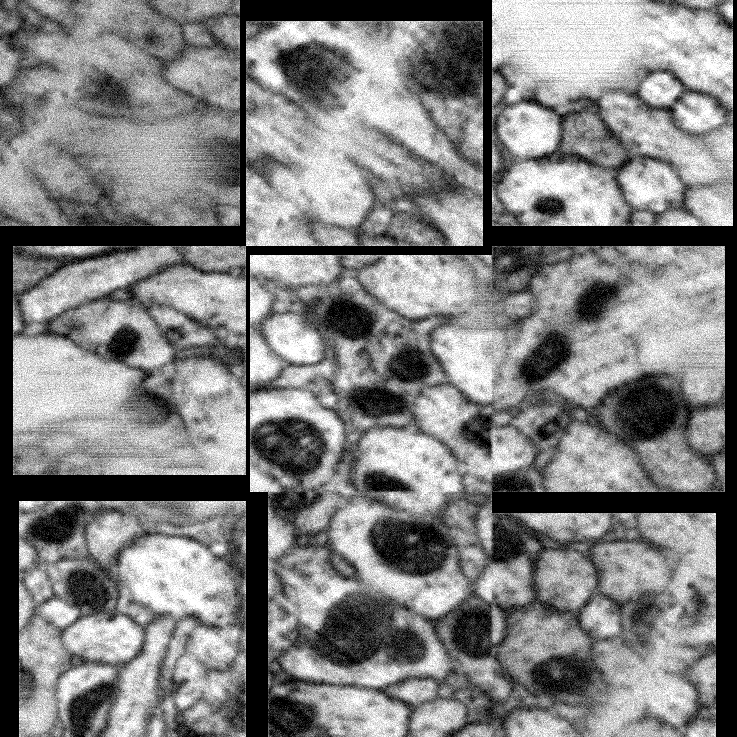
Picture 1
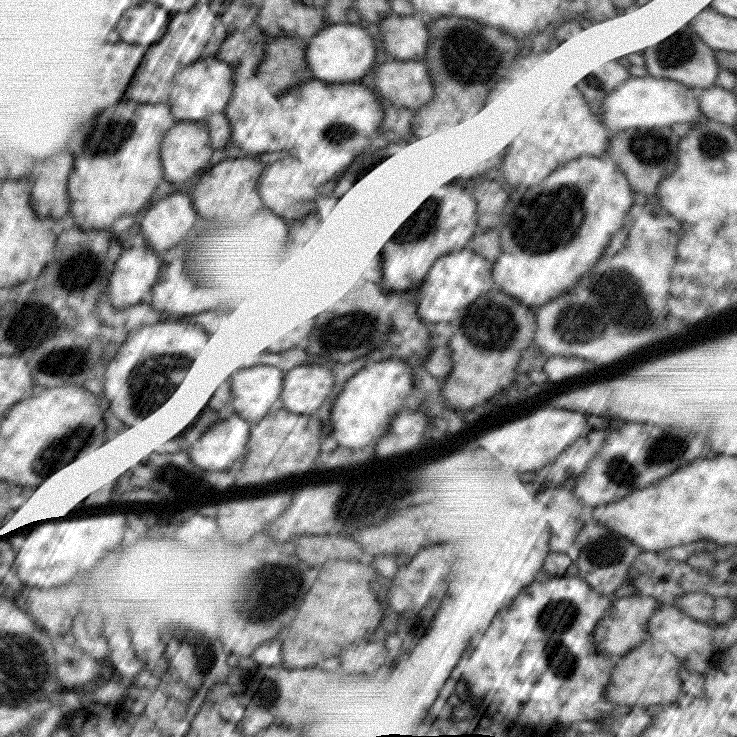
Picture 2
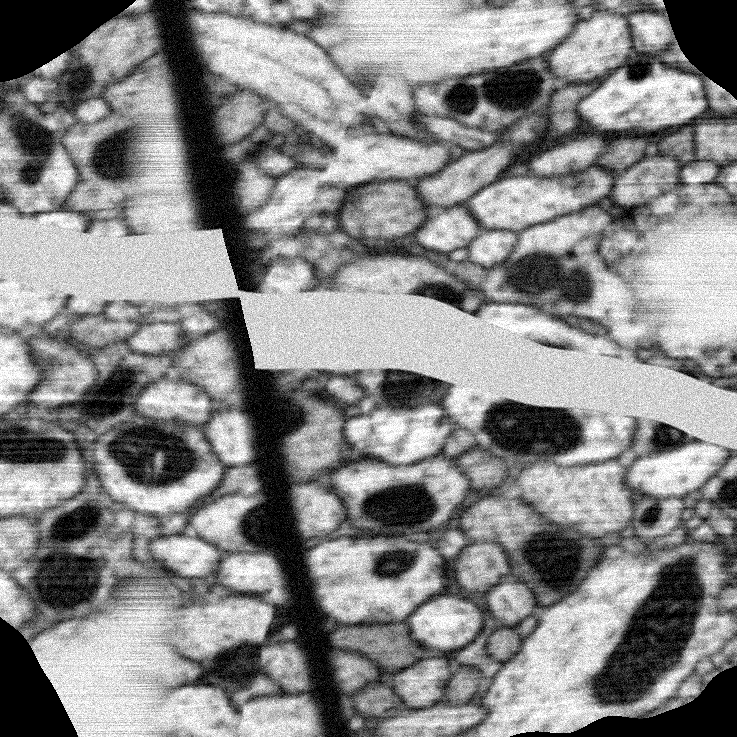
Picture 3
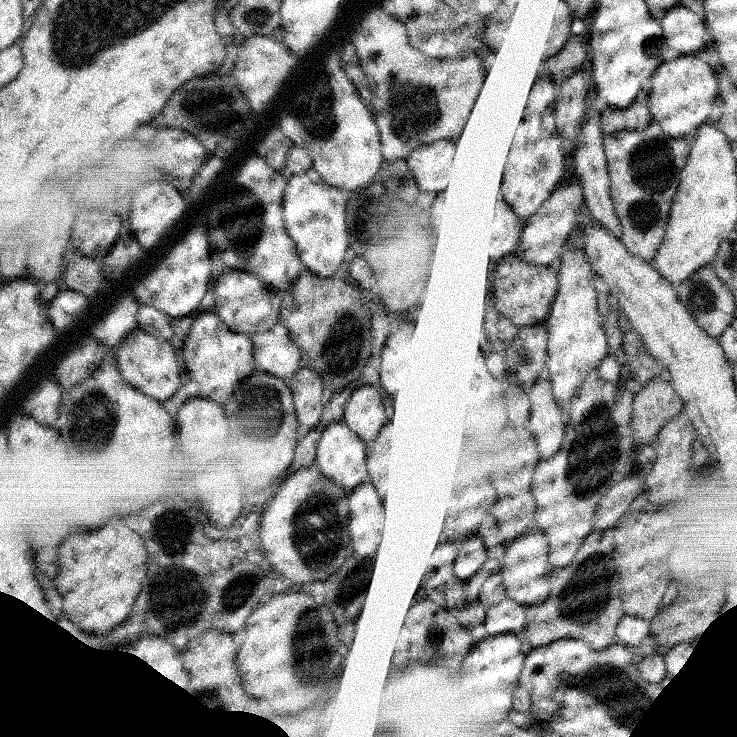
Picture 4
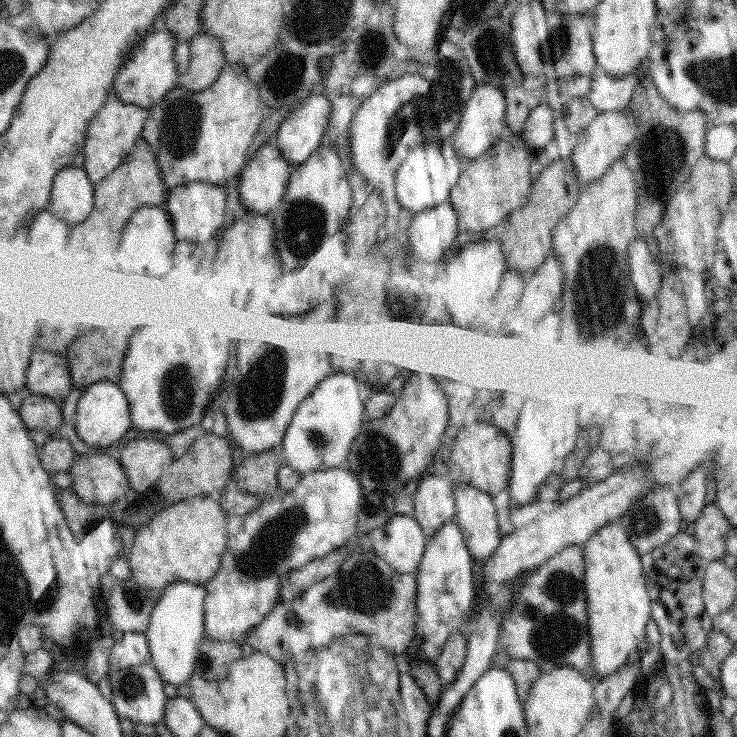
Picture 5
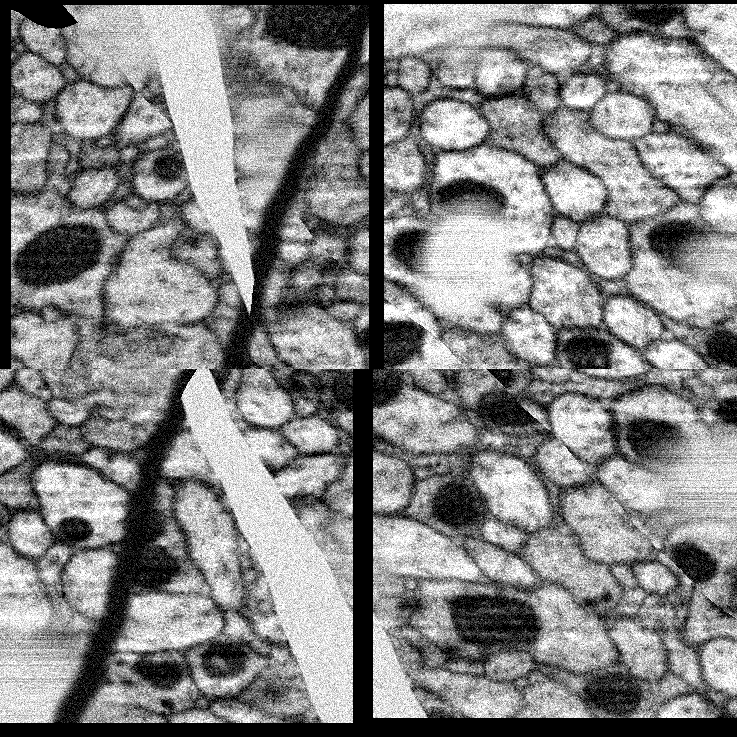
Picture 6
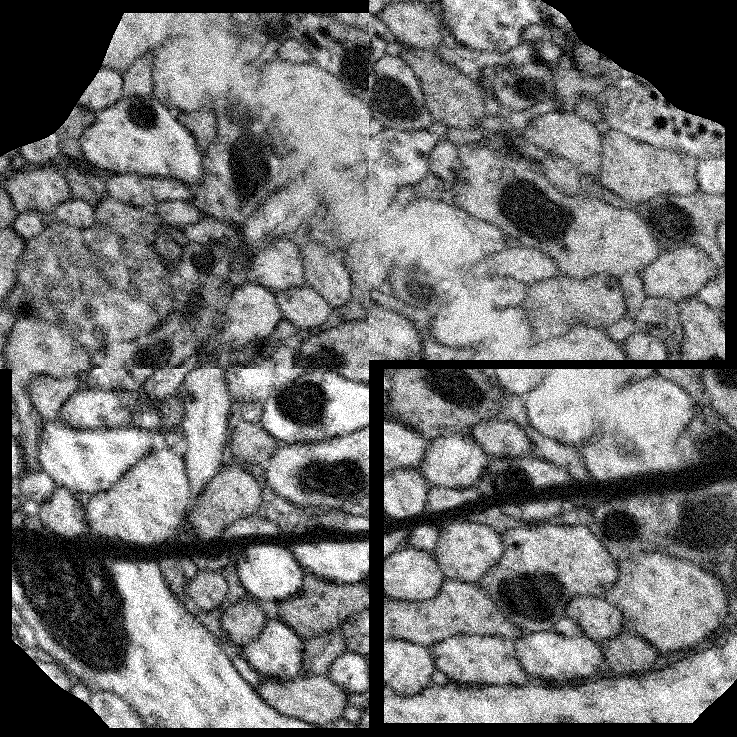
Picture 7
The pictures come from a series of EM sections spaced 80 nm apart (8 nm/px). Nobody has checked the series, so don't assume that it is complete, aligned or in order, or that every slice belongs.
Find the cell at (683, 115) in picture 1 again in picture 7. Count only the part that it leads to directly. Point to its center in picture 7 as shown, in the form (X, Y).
(401, 666)

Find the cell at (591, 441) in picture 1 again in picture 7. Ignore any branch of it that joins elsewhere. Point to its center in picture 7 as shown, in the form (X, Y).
(146, 505)

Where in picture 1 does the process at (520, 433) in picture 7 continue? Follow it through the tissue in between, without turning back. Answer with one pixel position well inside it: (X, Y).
(621, 664)

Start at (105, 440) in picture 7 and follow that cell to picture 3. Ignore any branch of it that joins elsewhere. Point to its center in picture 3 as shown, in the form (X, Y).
(675, 473)

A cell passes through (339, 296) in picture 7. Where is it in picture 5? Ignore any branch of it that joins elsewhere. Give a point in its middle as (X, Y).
(476, 515)

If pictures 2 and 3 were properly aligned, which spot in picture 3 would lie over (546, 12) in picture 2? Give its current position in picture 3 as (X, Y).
(654, 549)

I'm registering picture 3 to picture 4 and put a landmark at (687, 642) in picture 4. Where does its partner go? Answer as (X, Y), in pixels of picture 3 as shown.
(72, 57)

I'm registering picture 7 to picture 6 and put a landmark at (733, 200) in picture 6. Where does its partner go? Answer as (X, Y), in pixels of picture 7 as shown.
(539, 662)

